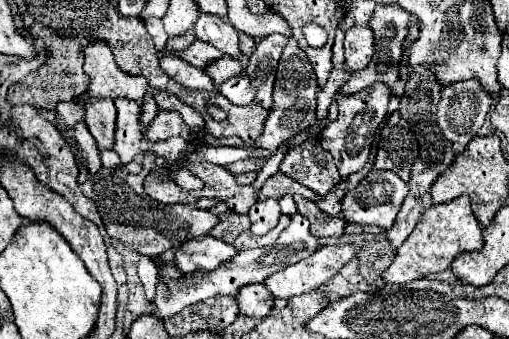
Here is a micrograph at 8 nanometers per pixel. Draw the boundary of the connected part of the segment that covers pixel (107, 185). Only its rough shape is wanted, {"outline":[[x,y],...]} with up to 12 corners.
{"outline":[[98,170],[80,186],[108,234],[156,258],[220,222],[192,204],[160,204],[136,176]]}

